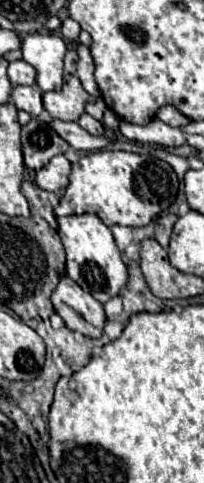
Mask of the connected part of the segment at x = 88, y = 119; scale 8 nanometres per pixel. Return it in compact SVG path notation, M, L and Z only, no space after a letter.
M82 114L80 120L78 120L78 124L80 124L88 134L94 134L94 136L102 136L102 134L104 134L104 126L102 126L102 122L94 120L90 114Z

